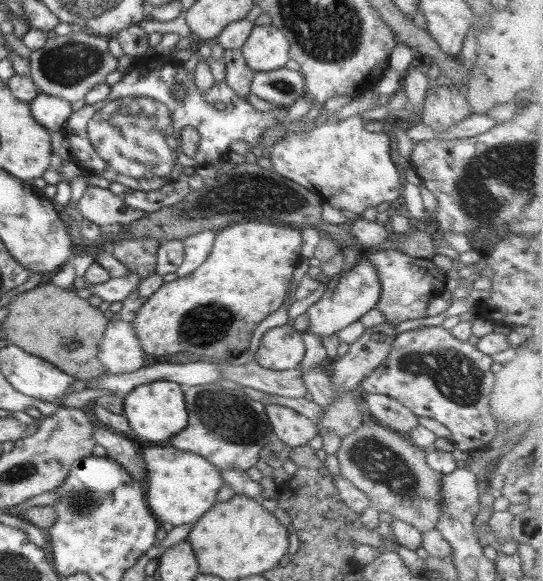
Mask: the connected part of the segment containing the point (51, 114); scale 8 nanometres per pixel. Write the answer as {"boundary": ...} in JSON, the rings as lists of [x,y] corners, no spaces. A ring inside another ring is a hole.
{"boundary":[[[39,92],[29,103],[32,117],[48,130],[48,133],[63,131],[63,126],[72,113],[71,104],[58,96]]]}

